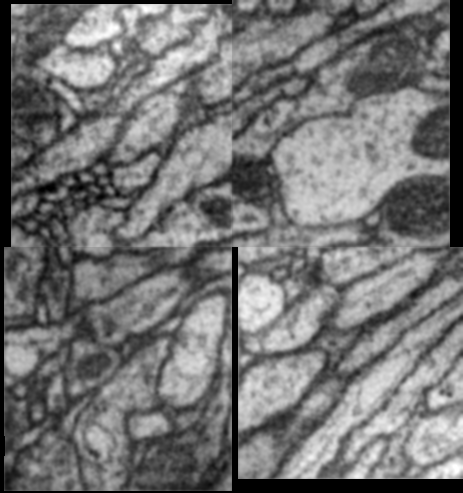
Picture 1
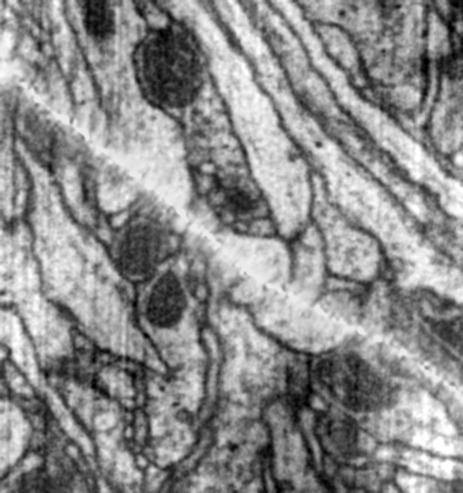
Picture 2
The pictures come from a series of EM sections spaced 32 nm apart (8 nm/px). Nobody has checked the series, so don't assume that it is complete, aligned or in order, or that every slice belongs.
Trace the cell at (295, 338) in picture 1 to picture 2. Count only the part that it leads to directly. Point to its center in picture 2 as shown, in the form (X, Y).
(308, 284)

